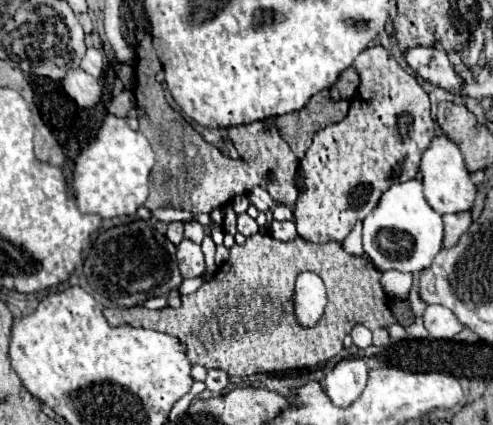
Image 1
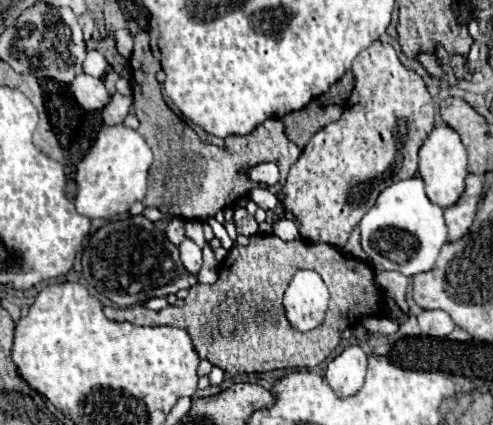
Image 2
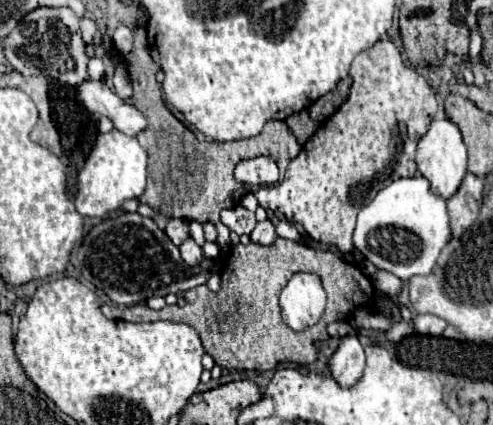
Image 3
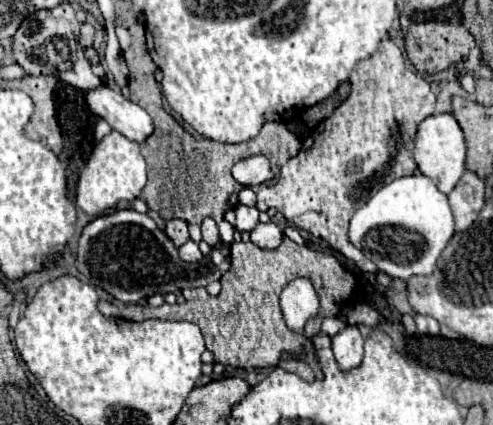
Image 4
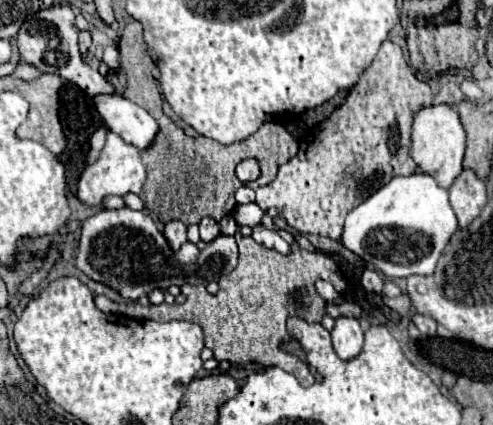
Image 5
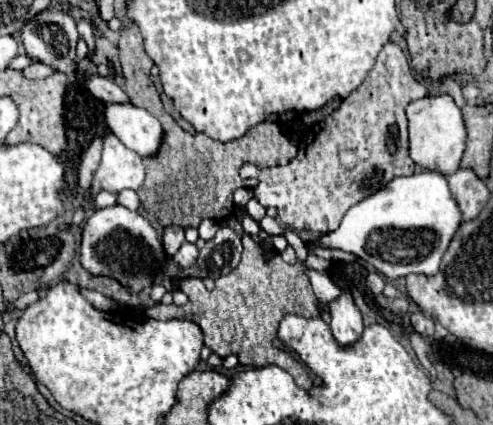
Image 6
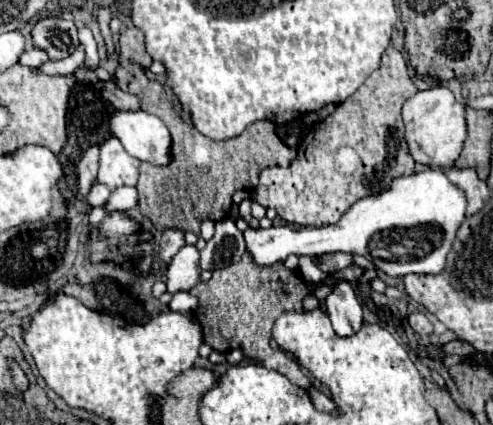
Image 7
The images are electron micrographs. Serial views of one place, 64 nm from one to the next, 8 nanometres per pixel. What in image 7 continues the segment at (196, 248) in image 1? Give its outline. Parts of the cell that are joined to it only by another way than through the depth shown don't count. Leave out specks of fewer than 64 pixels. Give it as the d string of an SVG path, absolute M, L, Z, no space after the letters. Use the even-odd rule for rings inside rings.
M182 246L168 266L168 292L176 294L180 290L192 288L200 282L200 254L196 246Z

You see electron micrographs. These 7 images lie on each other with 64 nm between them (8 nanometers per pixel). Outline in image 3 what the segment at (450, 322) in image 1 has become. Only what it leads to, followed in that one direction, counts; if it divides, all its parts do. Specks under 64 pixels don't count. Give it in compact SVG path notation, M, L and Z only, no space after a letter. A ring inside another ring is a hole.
M418 314L414 316L414 326L418 328L420 334L428 334L428 336L440 336L448 322L440 316L434 316L434 314Z

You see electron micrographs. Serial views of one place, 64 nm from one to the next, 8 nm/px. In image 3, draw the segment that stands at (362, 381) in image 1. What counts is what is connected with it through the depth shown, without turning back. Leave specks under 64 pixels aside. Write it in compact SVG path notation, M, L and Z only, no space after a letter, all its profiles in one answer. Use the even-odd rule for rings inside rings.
M356 334L346 336L330 360L332 378L336 380L338 386L350 388L360 382L364 366L366 366L366 358L362 344L358 342Z

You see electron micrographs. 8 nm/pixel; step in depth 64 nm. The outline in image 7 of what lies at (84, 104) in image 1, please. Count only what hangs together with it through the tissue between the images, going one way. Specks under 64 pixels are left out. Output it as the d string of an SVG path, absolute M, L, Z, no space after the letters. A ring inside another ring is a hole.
M114 110L110 130L130 156L160 166L170 162L170 132L158 116L144 110Z

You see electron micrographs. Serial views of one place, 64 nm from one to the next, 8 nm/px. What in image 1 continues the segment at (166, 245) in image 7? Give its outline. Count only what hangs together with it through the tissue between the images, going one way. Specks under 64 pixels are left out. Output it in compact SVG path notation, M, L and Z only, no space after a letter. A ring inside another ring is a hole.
M170 222L170 224L168 224L166 238L168 238L174 246L178 246L178 244L182 242L182 238L184 238L184 224L182 224L182 222Z

